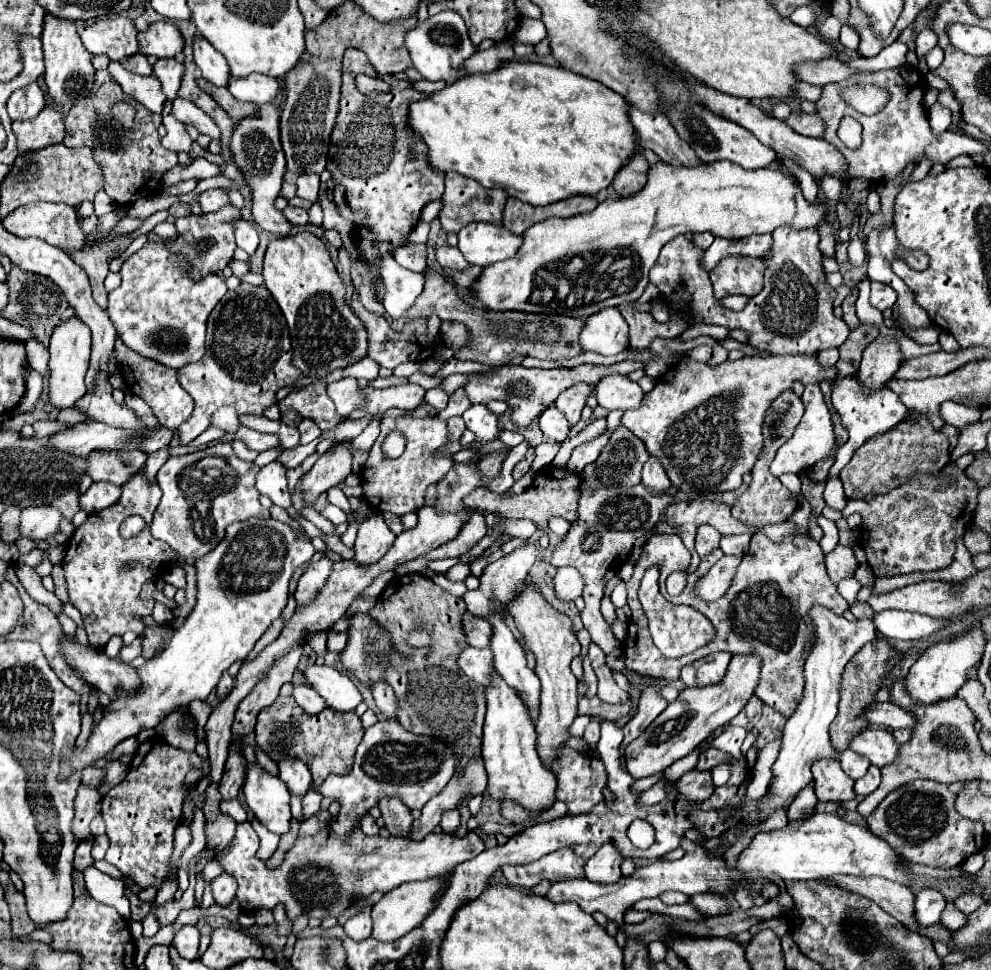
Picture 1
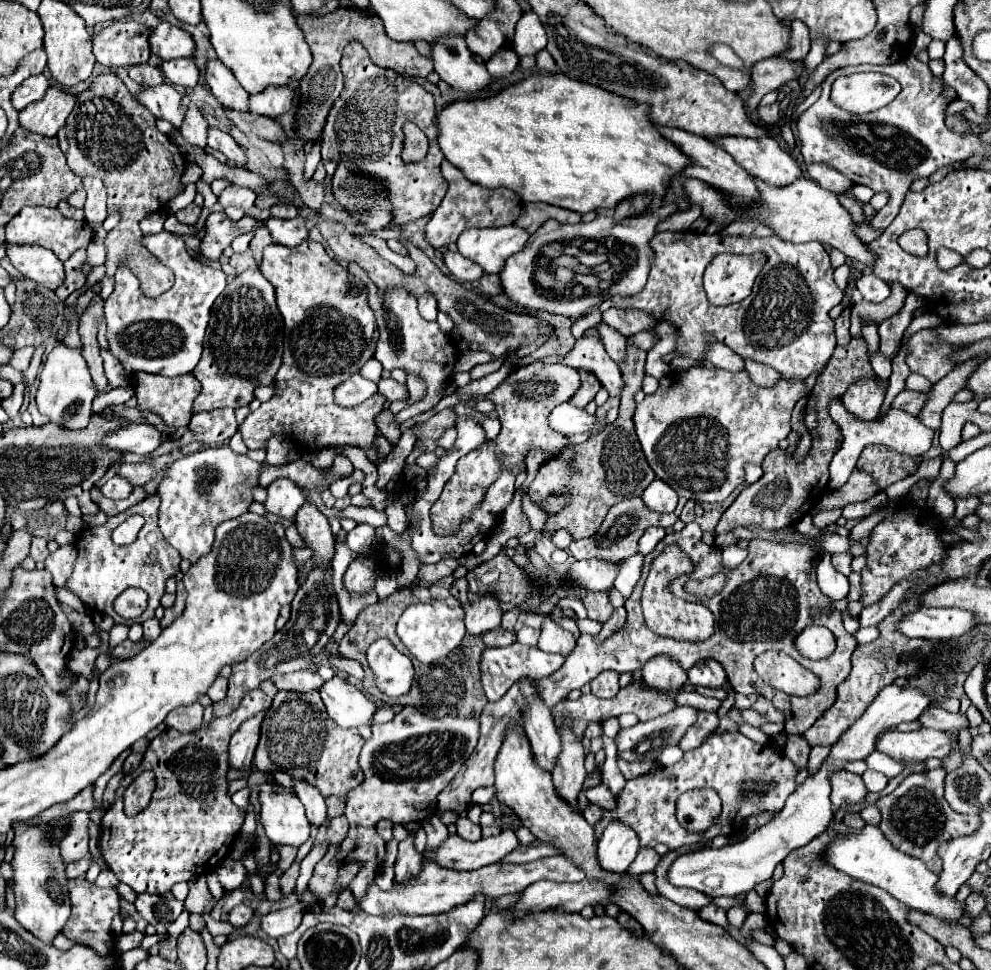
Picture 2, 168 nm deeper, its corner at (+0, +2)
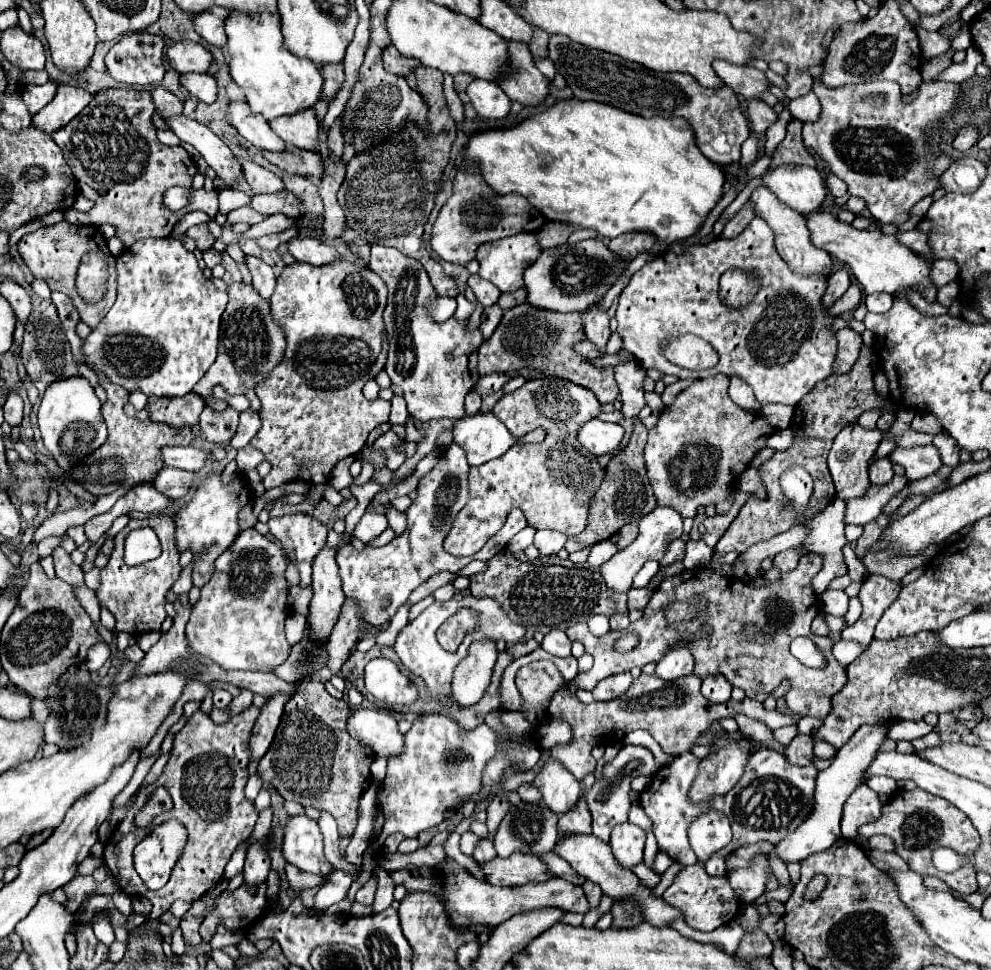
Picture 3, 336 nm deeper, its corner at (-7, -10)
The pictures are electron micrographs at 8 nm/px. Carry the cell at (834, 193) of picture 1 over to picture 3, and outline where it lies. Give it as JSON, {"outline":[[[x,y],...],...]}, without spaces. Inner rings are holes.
{"outline":[[[828,173],[828,175],[826,175],[826,187],[828,187],[828,191],[830,191],[832,197],[842,197],[842,195],[846,195],[846,191],[848,191],[846,183],[842,183],[842,179],[836,177],[834,173]]]}

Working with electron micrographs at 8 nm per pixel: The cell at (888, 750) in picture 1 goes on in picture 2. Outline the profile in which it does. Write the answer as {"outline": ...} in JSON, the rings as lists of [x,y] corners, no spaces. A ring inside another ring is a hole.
{"outline":[[[897,729],[885,731],[877,741],[877,751],[893,757],[895,761],[909,759],[945,759],[955,747],[953,735],[937,729],[917,729],[911,733],[899,733]]]}

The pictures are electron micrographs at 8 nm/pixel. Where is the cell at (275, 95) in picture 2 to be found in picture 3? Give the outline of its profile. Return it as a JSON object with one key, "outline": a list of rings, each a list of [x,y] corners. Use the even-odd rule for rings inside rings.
{"outline":[[[304,109],[296,115],[282,115],[268,121],[272,131],[286,139],[286,145],[300,147],[300,149],[314,149],[316,151],[316,139],[320,135],[320,123],[316,121],[314,109]]]}

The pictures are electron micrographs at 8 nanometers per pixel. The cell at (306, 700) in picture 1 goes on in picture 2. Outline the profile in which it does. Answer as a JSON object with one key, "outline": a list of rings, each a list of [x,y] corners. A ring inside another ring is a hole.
{"outline":[[[297,671],[297,673],[285,673],[285,675],[273,675],[271,677],[273,685],[277,689],[285,689],[285,691],[301,691],[301,693],[307,693],[307,691],[313,691],[313,689],[319,689],[325,681],[319,677],[319,673],[315,671]]]}

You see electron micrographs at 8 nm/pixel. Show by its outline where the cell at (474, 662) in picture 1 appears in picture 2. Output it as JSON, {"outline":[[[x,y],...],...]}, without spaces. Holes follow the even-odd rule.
{"outline":[[[513,643],[507,647],[489,647],[489,649],[485,649],[483,659],[481,659],[481,683],[483,683],[485,695],[489,701],[499,701],[507,693],[507,689],[515,683],[515,679],[547,677],[553,671],[557,671],[559,665],[563,665],[563,661],[565,661],[565,657],[555,655],[555,653],[545,653],[533,645]]]}

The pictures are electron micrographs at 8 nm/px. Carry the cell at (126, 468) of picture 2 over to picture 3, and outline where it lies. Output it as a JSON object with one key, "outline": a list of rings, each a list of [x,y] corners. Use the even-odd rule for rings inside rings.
{"outline":[[[164,467],[158,471],[156,479],[154,479],[154,489],[164,493],[170,499],[178,499],[184,497],[188,487],[194,485],[194,473],[182,471],[182,469],[172,469],[172,467]]]}

